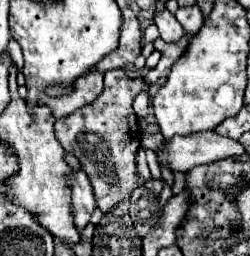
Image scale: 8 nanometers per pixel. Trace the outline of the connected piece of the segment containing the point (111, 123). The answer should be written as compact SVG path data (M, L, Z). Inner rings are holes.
M124 68L108 70L104 74L102 94L92 104L58 118L54 124L56 138L64 150L74 154L80 160L82 170L88 174L94 188L96 206L102 212L114 208L120 200L130 196L136 186L140 186L134 162L140 148L140 122L132 110L132 102L144 86L146 82L142 78L130 78Z

